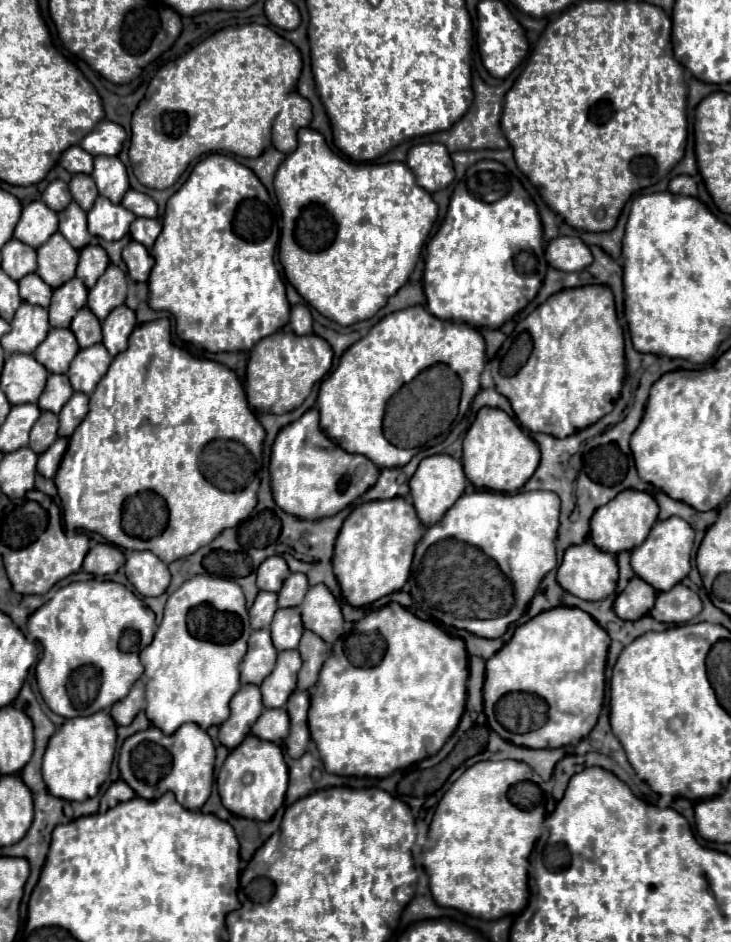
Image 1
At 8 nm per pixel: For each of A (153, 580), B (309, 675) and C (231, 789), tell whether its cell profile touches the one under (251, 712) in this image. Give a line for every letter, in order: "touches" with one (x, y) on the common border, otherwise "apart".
A: apart
B: apart
C: touches (241, 742)

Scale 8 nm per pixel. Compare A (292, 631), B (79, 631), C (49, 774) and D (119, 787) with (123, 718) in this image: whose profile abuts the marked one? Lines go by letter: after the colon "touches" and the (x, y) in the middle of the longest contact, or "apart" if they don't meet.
A: apart
B: touches (125, 696)
C: touches (112, 718)
D: apart

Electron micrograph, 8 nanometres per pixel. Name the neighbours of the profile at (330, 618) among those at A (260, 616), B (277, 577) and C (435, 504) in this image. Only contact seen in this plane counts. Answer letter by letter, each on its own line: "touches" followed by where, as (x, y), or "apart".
A: apart
B: apart
C: apart

